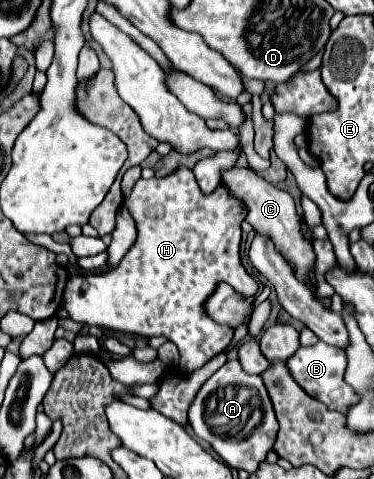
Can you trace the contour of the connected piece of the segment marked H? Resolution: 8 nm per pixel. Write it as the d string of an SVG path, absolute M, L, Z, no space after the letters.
M177 167L167 177L139 179L125 205L137 225L135 243L117 267L97 275L69 277L63 295L63 307L77 323L95 325L109 331L133 333L141 337L163 335L179 349L181 373L193 373L195 369L203 367L211 357L225 351L233 337L231 327L217 325L203 311L203 301L207 299L207 295L213 293L219 281L227 281L241 295L255 295L259 289L255 279L243 269L239 259L241 223L245 221L247 207L239 197L231 195L225 185L219 185L213 193L205 195L199 189L193 171L187 167Z

